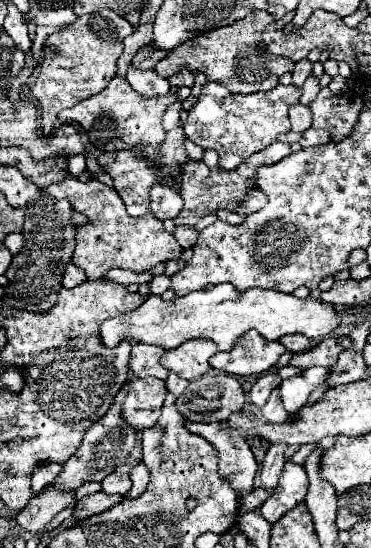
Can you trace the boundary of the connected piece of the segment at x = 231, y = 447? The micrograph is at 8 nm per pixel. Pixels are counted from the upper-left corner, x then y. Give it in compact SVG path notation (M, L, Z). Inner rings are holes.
M185 422L185 428L205 438L219 450L219 472L223 478L229 480L233 488L237 488L239 496L253 492L253 480L259 466L247 440L240 432L227 428L223 422L211 422L211 424Z

